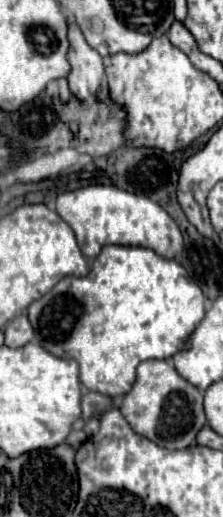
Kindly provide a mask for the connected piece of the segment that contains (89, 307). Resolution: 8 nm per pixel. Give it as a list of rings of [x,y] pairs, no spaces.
[[[104,246],[88,276],[62,278],[46,296],[30,304],[30,322],[40,346],[54,356],[72,358],[78,362],[80,380],[88,390],[116,398],[130,392],[136,366],[140,362],[150,358],[172,358],[180,348],[188,348],[188,334],[196,328],[196,324],[200,324],[204,310],[204,294],[200,286],[176,260],[162,258],[150,248]]]

